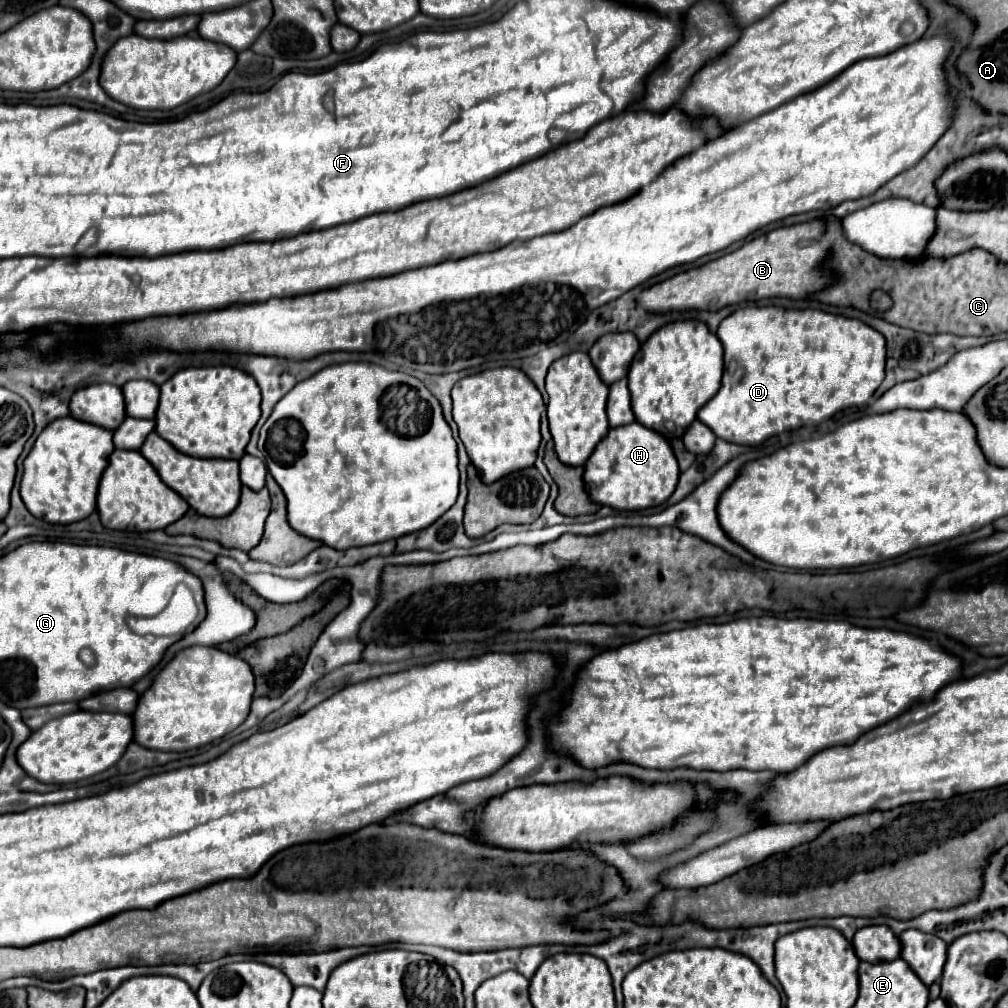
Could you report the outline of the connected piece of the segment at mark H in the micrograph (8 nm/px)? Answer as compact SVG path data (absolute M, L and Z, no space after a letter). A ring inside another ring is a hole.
M631 422L631 426L611 428L603 442L595 446L591 458L585 462L583 480L593 502L617 510L643 510L663 504L673 494L679 480L679 466L667 438L639 422Z

